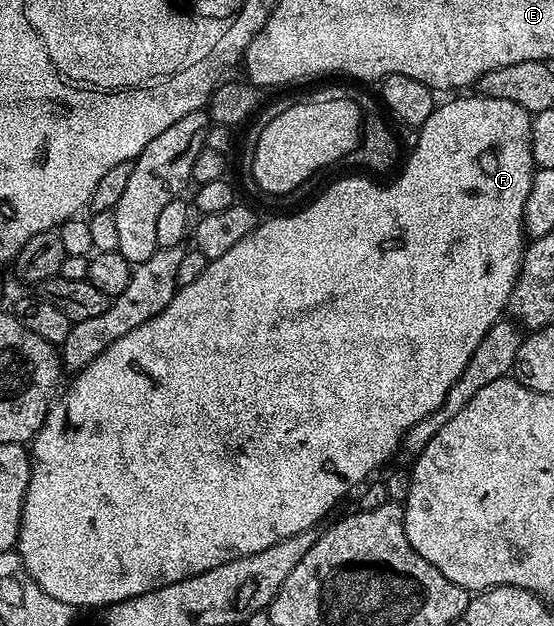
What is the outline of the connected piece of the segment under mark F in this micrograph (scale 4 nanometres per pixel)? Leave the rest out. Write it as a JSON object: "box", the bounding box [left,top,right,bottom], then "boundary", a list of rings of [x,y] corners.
{"box":[17,94,537,610],"boundary":[[[471,94],[456,95],[459,96],[456,100],[447,100],[444,104],[442,101],[433,110],[433,114],[429,114],[429,118],[418,129],[419,141],[416,142],[415,149],[412,150],[411,157],[407,160],[407,165],[403,169],[401,169],[402,167],[398,169],[398,172],[400,171],[399,177],[392,184],[374,184],[373,181],[366,180],[366,178],[371,178],[363,174],[347,176],[344,180],[329,185],[308,208],[303,208],[300,212],[291,212],[288,216],[275,216],[272,220],[267,221],[264,219],[256,225],[253,231],[245,234],[245,238],[241,238],[241,242],[237,242],[237,246],[232,246],[227,253],[221,254],[221,258],[210,261],[206,270],[201,274],[201,278],[197,278],[197,282],[189,282],[189,286],[179,288],[174,298],[169,302],[169,306],[165,306],[165,310],[161,310],[161,314],[157,314],[153,318],[149,318],[149,322],[129,330],[129,334],[117,338],[117,342],[110,344],[93,362],[89,362],[89,366],[85,366],[80,372],[76,372],[70,377],[71,385],[67,389],[64,387],[52,399],[41,430],[29,444],[29,451],[32,455],[31,477],[23,503],[17,545],[17,551],[23,560],[25,570],[31,575],[33,582],[37,582],[37,586],[41,586],[41,590],[45,594],[49,594],[49,598],[57,598],[57,602],[65,602],[76,610],[82,610],[82,608],[102,610],[122,600],[128,600],[146,592],[155,592],[173,582],[188,580],[191,576],[201,574],[205,570],[213,570],[225,562],[233,562],[237,558],[245,558],[257,554],[261,550],[269,550],[269,546],[273,546],[285,538],[293,538],[293,534],[312,531],[318,520],[325,519],[334,510],[338,500],[345,499],[351,491],[354,493],[360,486],[366,485],[374,477],[371,475],[395,451],[397,453],[400,451],[403,439],[406,438],[410,428],[417,426],[417,422],[421,422],[426,416],[433,414],[443,405],[453,382],[457,382],[457,378],[461,378],[465,366],[469,366],[469,362],[473,358],[473,350],[477,350],[477,346],[481,346],[481,338],[485,338],[488,330],[508,311],[511,303],[511,291],[515,289],[515,278],[519,275],[519,268],[523,265],[525,198],[529,198],[529,190],[533,186],[533,178],[537,171],[537,165],[533,158],[533,146],[531,145],[532,113],[525,111],[521,106],[517,106],[517,102],[505,102],[505,98],[489,98],[482,94],[467,95]]]}

